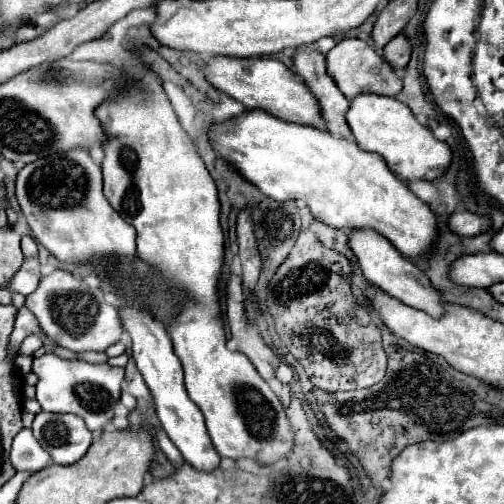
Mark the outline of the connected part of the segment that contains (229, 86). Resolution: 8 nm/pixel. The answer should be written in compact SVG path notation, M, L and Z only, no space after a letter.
M215 57L205 65L207 79L227 93L229 97L237 99L245 105L245 109L265 109L273 117L279 117L289 123L299 125L311 125L323 129L323 117L321 109L313 97L313 93L307 89L307 85L281 61L277 59L239 59L239 57Z

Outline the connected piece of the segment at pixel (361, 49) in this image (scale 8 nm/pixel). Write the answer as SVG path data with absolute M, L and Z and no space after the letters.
M343 39L341 43L337 43L327 53L327 71L349 101L361 93L397 97L403 89L403 81L397 77L395 69L381 55L377 55L371 45L367 45L361 39Z

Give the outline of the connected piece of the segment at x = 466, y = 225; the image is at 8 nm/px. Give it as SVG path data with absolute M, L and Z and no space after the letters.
M457 211L449 217L449 227L457 235L471 237L471 235L479 235L479 233L491 229L491 219L477 215L477 213L471 213L471 211Z

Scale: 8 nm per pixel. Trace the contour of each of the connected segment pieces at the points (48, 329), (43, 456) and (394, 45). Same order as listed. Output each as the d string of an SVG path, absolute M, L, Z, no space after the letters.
M57 269L51 275L41 277L37 291L27 297L25 307L37 317L39 327L51 341L75 353L105 351L109 345L119 343L123 333L119 309L105 301L99 287L91 287L69 271Z
M23 429L15 439L9 455L15 471L37 473L51 463L51 455L37 443L31 429Z
M399 33L397 37L393 37L387 45L385 45L385 59L393 65L393 67L405 67L411 59L411 41L405 33Z

